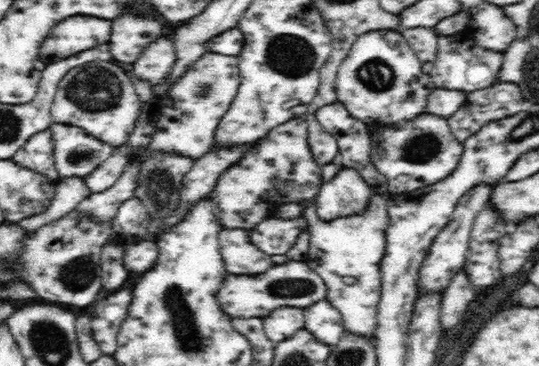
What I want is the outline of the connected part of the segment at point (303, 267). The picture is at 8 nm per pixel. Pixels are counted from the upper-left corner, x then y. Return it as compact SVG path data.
M291 260L286 264L273 265L267 272L258 276L226 276L224 288L218 292L218 302L226 314L234 318L264 318L270 312L282 306L309 308L319 301L327 299L324 280L308 267L304 260Z

